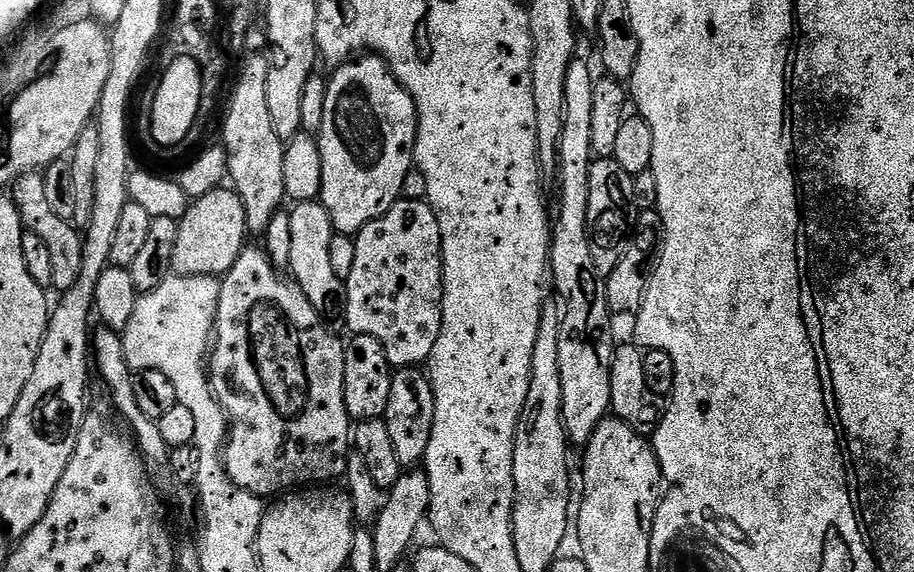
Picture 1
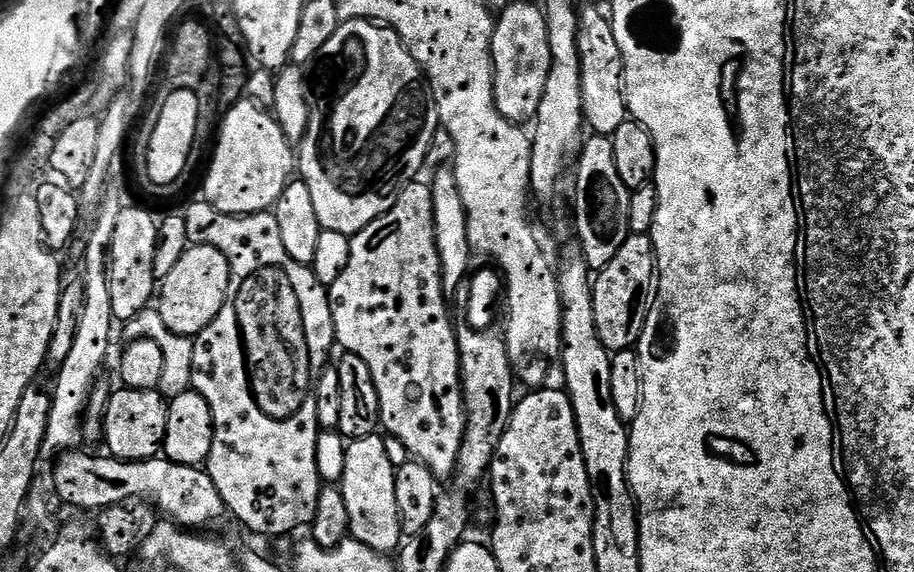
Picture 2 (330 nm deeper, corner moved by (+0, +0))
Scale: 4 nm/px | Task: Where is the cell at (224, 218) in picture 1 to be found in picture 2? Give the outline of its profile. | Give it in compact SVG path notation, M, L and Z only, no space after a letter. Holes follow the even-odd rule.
M194 244L188 247L178 258L174 270L166 274L166 278L158 288L158 310L162 314L162 322L174 330L174 334L194 338L222 310L228 297L228 287L232 281L230 266L226 262L226 254L214 246Z

